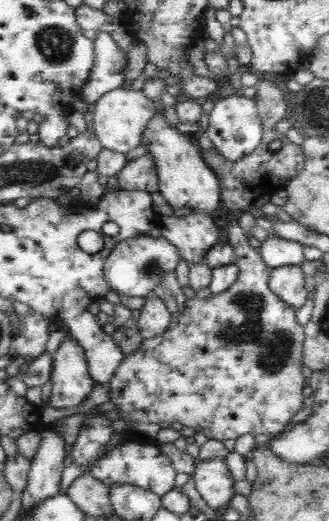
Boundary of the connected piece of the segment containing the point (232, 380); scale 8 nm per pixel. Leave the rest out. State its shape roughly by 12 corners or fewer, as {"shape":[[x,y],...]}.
{"shape":[[237,214],[239,277],[188,293],[108,386],[208,440],[302,408],[302,326]]}

